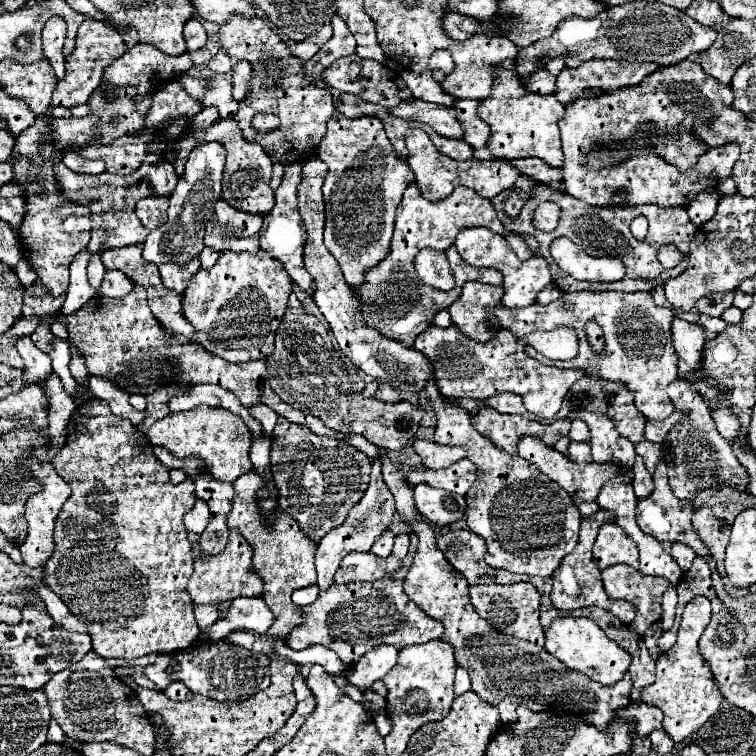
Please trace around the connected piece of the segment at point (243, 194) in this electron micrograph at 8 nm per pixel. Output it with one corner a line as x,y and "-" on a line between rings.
217,120
215,124
211,124
211,128
199,130
199,132
183,132
171,146
169,150
175,152
175,172
180,177
184,172
185,160
189,156
189,152
193,148
197,148
203,142
219,142
225,146
227,150
227,164
225,164
225,172
223,172
223,194
221,198
231,204
233,208
239,208
241,212
249,212
249,214
261,214
265,216
267,212
271,212
271,208
275,206
275,196
273,190
269,188
269,180
271,180
271,158
263,152
263,148
255,142
247,142
241,136
241,128
235,124
235,120

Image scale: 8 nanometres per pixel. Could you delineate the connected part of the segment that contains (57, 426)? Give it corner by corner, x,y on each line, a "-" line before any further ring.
53,374
53,378
49,378
49,388
45,388
43,392
49,400
49,414
51,414
51,424
49,424
47,432
51,432
51,438
57,440
57,450
61,450
63,442
65,442
65,428
67,428
71,412
75,410
75,402
63,390
63,384
61,384
59,376
55,376
55,374

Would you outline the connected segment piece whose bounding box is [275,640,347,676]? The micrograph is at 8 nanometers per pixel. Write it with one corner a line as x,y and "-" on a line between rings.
277,640
275,654
279,658
287,658
287,660
291,660
295,664
321,664
331,676
347,674
347,666
339,660
339,656
333,650
329,650
325,646
309,646
309,648
301,650
301,652
295,652
295,650
291,650
289,646
283,646

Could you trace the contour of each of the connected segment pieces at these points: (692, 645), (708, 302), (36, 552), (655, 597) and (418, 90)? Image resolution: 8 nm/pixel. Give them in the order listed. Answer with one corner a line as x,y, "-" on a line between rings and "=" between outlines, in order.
697,596
687,604
681,618
677,644
661,654
661,658
657,660
657,680
655,684
643,690
643,702
657,706
665,714
663,730
673,738
673,742
681,742
683,738
699,730
717,712
723,700
723,694
711,676
709,664
703,660
697,648
697,642
705,626
709,624
709,618
711,618
711,604
705,596
=
723,292
723,294
715,294
715,296
705,296
703,300
697,300
695,306
697,306
697,310
701,314
721,316
727,308
731,308
733,296
735,296
735,292
=
27,460
27,466
31,468
31,474
35,476
35,480
43,486
43,492
33,494
27,500
27,522
29,522
29,534
27,540
19,546
23,560
29,568
37,568
41,570
43,564
53,556
53,526
55,526
55,518
61,510
61,506
65,504
67,496
71,496
71,488
65,484
65,480
61,480
57,476
57,472
53,470
51,464
41,464
39,460
=
615,564
611,568
605,568
601,572
603,576
603,586
605,586
605,592
609,598
615,598
615,600
627,600
633,604
635,608
635,620
629,624
629,628
637,634
637,636
643,636
645,630
659,622
661,620
661,614
663,614
663,608
661,608
661,598
663,598
663,592
671,586
669,580
663,580
663,578
657,578
657,576
647,576
647,574
641,574
639,570
631,568
631,566
625,566
625,564
=
403,70
401,78
413,90
413,96
419,98
419,100
433,102
433,104
443,104
443,106
453,106
457,102
453,96
447,96
447,92
443,92
443,88
437,80
433,80
431,70
427,70
423,74

